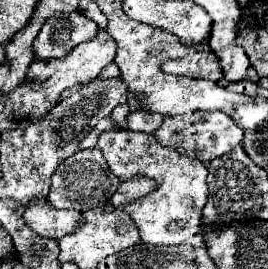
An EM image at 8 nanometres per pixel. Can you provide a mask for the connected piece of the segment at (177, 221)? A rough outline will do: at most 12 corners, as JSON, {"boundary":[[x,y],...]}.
{"boundary":[[101,133],[97,147],[123,181],[155,193],[127,205],[149,245],[199,231],[207,167],[153,135]]}

